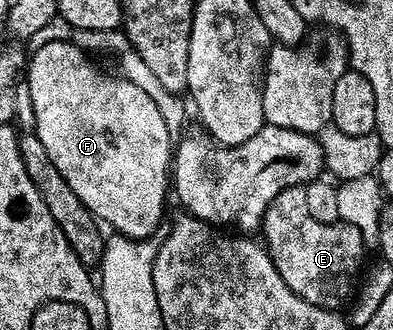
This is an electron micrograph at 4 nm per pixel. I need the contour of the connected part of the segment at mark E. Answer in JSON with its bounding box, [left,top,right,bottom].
[263,185,365,310]

